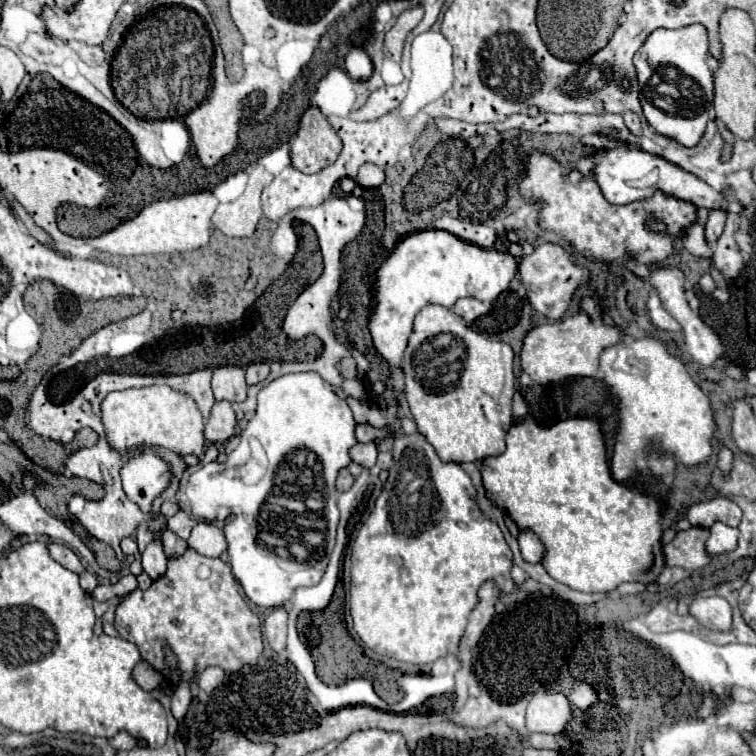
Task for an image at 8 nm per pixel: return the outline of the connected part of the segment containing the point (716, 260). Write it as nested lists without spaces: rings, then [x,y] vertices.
[[[729,216],[727,226],[721,238],[717,240],[713,252],[713,268],[719,270],[727,280],[739,276],[739,272],[743,270],[743,258],[735,244],[735,220],[737,220],[735,216]]]

